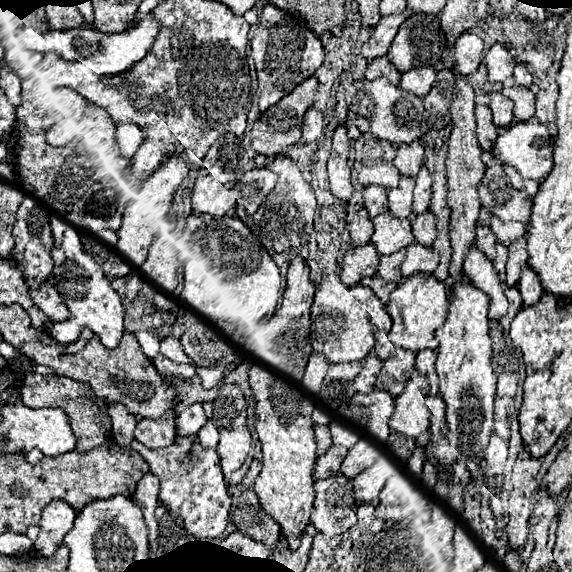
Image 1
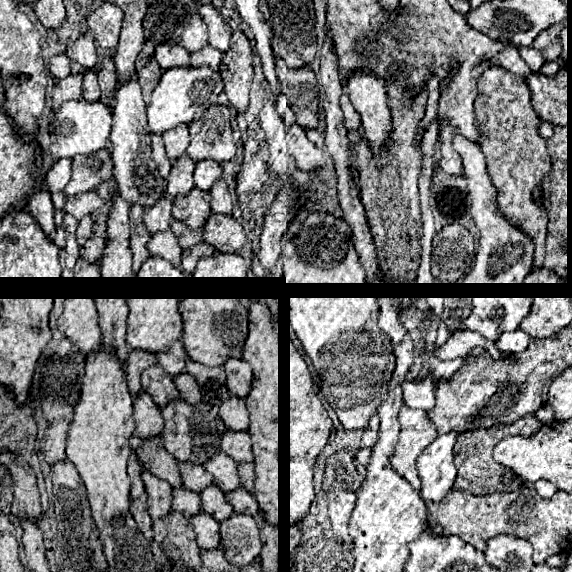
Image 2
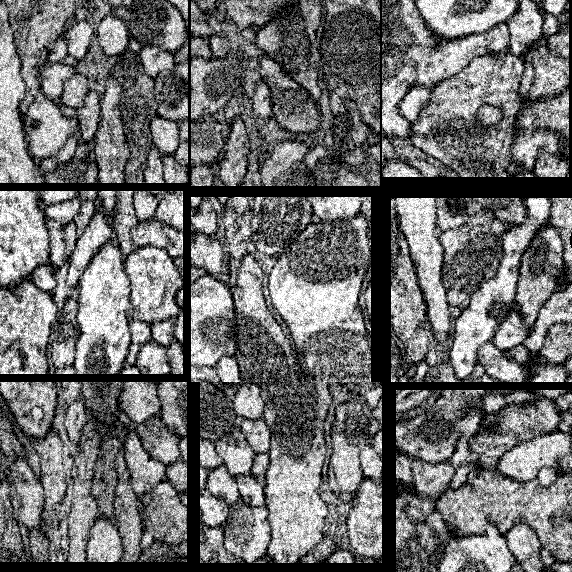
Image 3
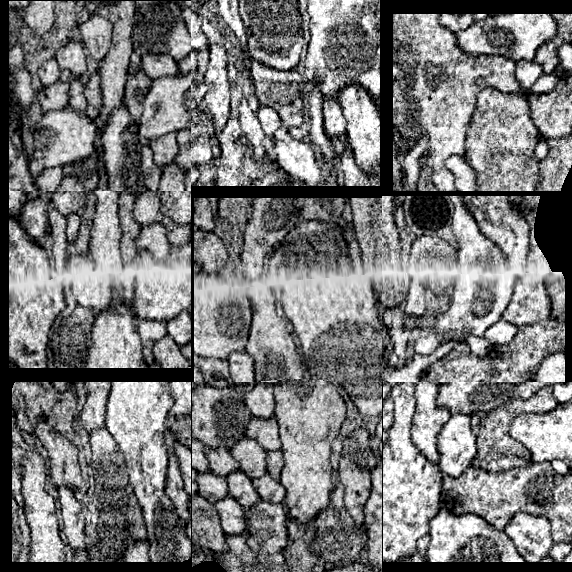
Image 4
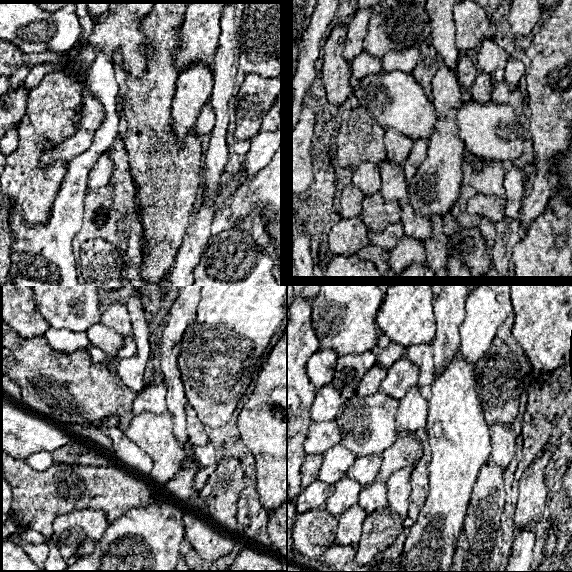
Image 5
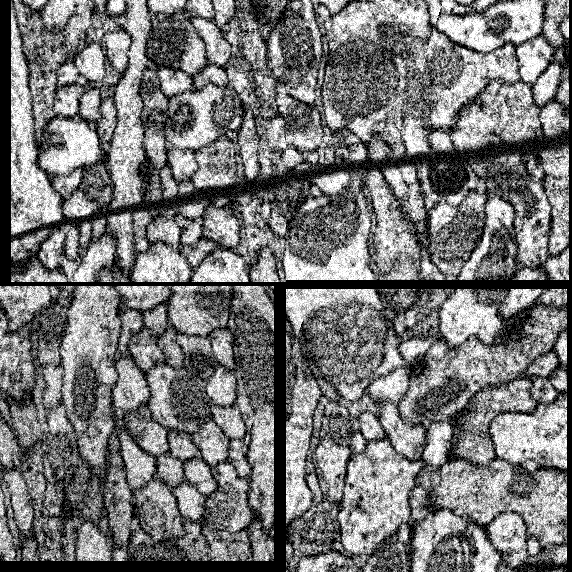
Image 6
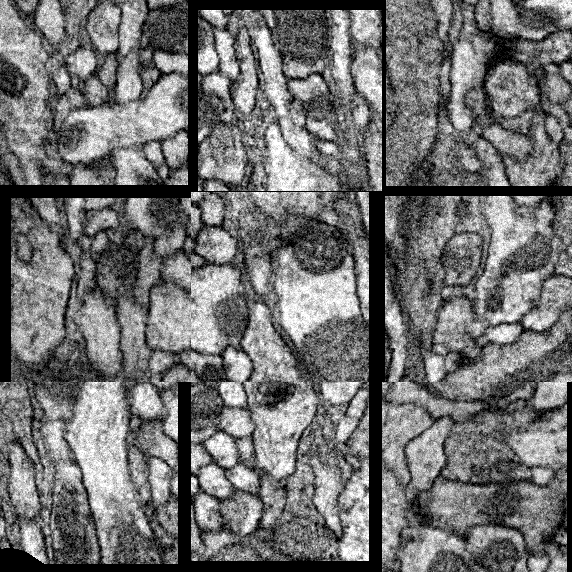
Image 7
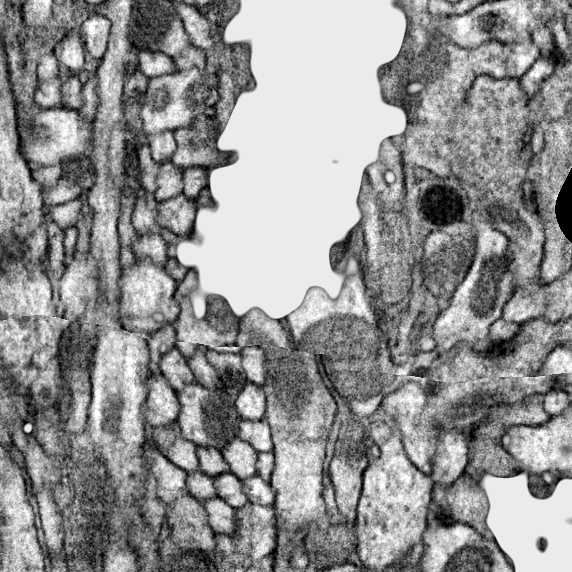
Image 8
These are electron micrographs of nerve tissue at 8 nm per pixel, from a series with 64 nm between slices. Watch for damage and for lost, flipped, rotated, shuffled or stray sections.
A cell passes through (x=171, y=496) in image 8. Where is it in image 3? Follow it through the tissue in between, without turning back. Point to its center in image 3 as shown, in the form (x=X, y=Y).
(x=147, y=473)

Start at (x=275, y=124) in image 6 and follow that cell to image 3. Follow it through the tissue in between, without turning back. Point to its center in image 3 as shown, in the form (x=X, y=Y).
(x=262, y=102)

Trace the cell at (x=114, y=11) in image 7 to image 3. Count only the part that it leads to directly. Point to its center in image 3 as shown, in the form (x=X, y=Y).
(x=113, y=36)

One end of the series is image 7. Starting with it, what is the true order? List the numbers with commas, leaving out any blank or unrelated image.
7, 5, 2, 4, 8, 6, 1, 3

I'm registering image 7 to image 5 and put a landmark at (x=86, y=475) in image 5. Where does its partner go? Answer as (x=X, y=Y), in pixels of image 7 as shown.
(x=492, y=491)

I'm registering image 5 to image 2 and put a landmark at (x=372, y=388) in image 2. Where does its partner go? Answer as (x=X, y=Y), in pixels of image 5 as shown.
(x=198, y=385)

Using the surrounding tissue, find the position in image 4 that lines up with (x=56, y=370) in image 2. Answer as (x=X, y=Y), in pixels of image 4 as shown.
(x=67, y=343)

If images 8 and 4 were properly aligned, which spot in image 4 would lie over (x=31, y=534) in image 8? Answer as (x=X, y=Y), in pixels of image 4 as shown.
(x=51, y=523)

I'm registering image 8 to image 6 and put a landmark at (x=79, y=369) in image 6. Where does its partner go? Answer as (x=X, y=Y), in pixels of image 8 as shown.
(x=108, y=385)

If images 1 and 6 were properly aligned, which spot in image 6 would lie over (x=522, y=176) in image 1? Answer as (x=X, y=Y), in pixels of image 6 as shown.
(x=66, y=169)

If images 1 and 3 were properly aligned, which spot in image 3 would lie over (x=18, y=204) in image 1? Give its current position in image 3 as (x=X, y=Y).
(x=557, y=227)

